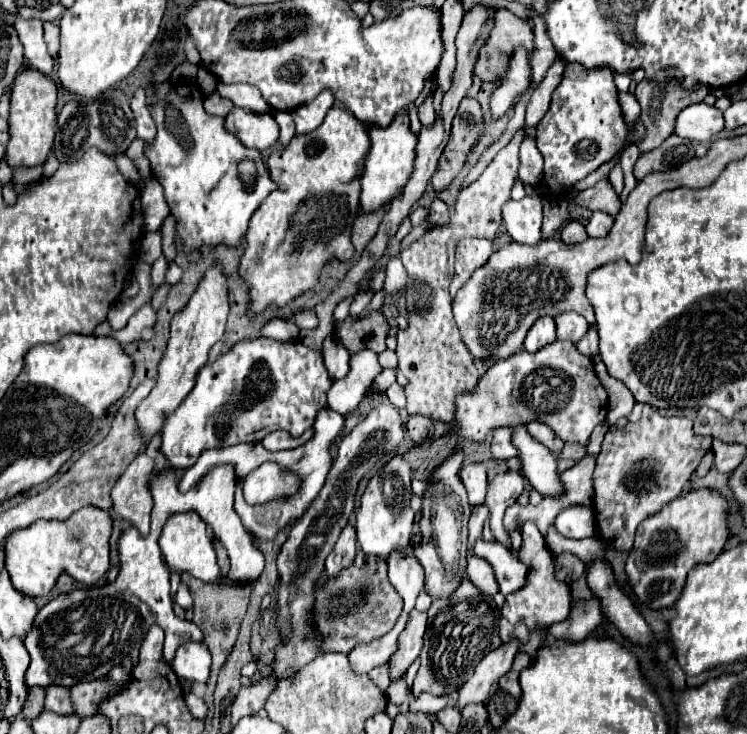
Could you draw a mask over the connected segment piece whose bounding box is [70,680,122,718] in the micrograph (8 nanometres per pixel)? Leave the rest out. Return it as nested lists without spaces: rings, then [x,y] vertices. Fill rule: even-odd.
[[[94,680],[94,682],[84,682],[84,684],[78,684],[76,688],[70,690],[70,700],[72,700],[72,706],[76,710],[76,714],[80,718],[86,718],[90,714],[96,714],[96,704],[100,702],[100,698],[112,690],[112,688],[118,688],[122,684],[116,684],[116,682],[110,682],[106,680],[104,684],[100,684],[100,680]]]

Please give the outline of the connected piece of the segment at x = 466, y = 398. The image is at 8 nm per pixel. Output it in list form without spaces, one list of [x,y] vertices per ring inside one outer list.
[[[554,340],[554,344],[548,344],[546,348],[540,348],[538,352],[530,354],[526,350],[518,350],[514,356],[506,360],[498,360],[492,364],[486,374],[480,378],[474,394],[460,394],[456,400],[456,420],[452,426],[460,430],[460,438],[468,440],[484,440],[496,426],[514,426],[518,422],[526,424],[528,420],[536,418],[544,424],[548,424],[558,438],[564,442],[580,442],[588,444],[592,430],[596,424],[602,424],[608,414],[608,394],[604,386],[600,384],[592,358],[578,352],[576,344],[570,340]]]

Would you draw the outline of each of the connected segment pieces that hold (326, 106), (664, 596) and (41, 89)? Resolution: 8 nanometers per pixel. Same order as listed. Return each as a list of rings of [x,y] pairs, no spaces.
[[[326,88],[310,104],[302,104],[302,106],[294,108],[292,118],[296,122],[296,132],[298,134],[306,134],[306,132],[316,130],[322,124],[326,112],[332,108],[332,104],[334,104],[334,96]]]
[[[690,490],[666,504],[656,516],[646,518],[636,532],[634,548],[626,560],[626,576],[636,600],[652,610],[670,608],[688,572],[698,564],[708,564],[724,550],[730,532],[726,526],[726,500],[712,490]]]
[[[22,68],[12,84],[8,132],[10,140],[6,146],[6,162],[10,168],[18,166],[42,166],[52,150],[56,134],[56,84],[48,76],[34,68]]]

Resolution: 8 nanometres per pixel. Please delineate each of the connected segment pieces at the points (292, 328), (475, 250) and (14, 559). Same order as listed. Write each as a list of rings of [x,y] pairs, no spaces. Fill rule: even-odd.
[[[270,318],[262,326],[262,334],[264,336],[272,336],[272,338],[284,342],[296,340],[299,337],[299,332],[300,329],[293,321],[284,320],[284,318]]]
[[[463,238],[456,244],[456,264],[454,264],[454,280],[450,285],[452,299],[462,284],[468,280],[476,268],[480,268],[488,256],[494,252],[493,242],[480,238]]]
[[[86,506],[78,512],[74,512],[68,520],[38,520],[32,526],[24,528],[24,530],[14,530],[8,538],[6,538],[6,570],[10,572],[12,584],[18,592],[26,594],[26,596],[46,596],[60,574],[70,574],[72,578],[76,578],[82,584],[96,584],[110,568],[110,534],[112,534],[112,518],[110,512],[102,510],[102,508],[94,508],[94,506]],[[86,530],[88,530],[88,542],[86,542],[86,558],[84,558],[84,544],[82,540],[86,540]]]

